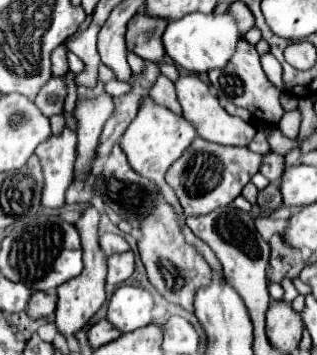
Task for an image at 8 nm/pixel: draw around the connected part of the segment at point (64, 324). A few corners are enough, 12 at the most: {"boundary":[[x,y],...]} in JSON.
{"boundary":[[99,210],[75,228],[85,268],[57,288],[59,332],[73,336],[105,302],[107,256],[99,246]]}

